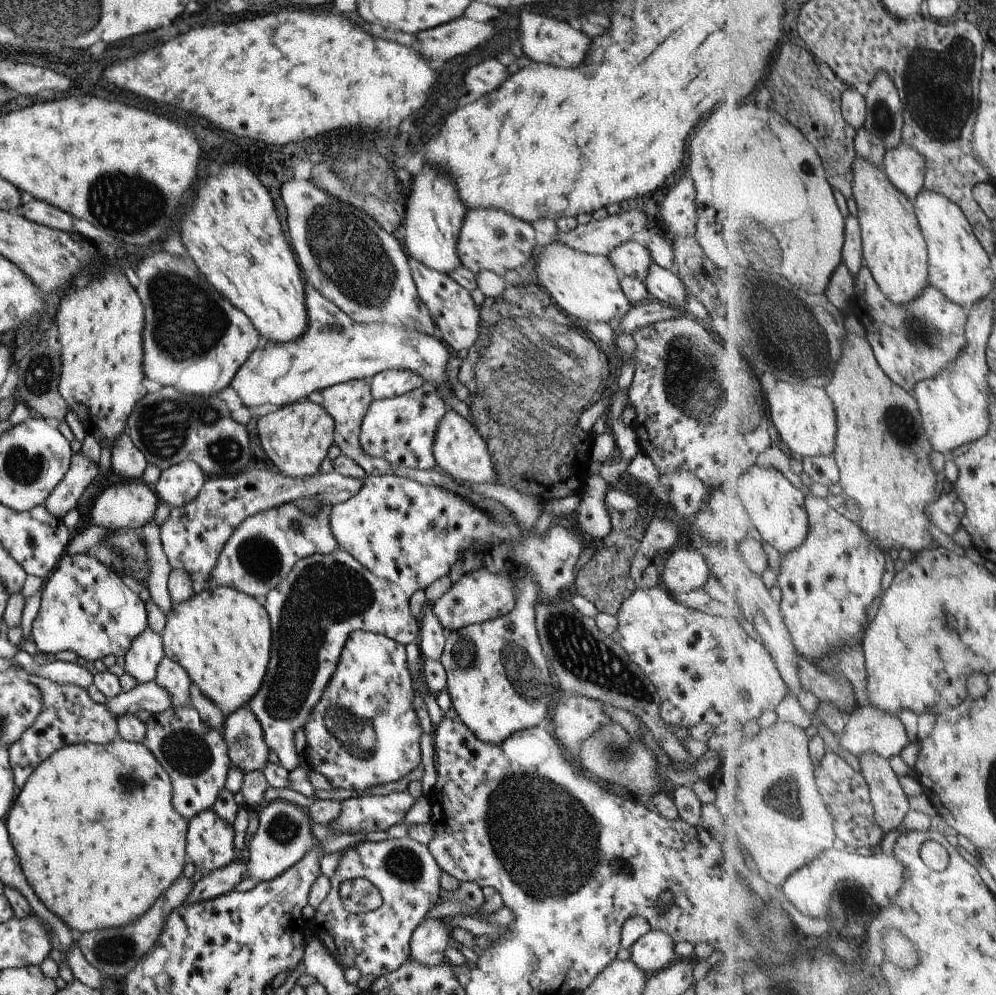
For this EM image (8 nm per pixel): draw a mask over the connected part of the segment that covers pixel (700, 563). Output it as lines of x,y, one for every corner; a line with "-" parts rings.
691,546
669,550
662,566
659,583
670,595
701,589
709,575
704,558

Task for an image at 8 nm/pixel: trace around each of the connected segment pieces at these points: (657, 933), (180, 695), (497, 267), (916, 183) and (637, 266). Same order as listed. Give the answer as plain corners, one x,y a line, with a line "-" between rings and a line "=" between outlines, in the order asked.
650,928
631,944
630,959
650,976
677,959
674,945
666,932
=
163,655
155,667
154,681
170,694
171,706
189,705
190,678
182,666
=
496,208
467,209
456,240
458,261
473,274
489,271
503,277
507,270
520,270
532,256
535,248
531,224
=
899,143
887,149
883,166
889,178
914,203
919,193
925,188
924,182
928,172
928,162
914,146
=
633,240
610,250
607,258
620,275
627,275
642,282
652,262
649,251

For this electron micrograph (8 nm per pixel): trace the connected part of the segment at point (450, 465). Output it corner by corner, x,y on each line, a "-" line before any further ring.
446,409
438,422
431,447
435,464
454,480
465,480
469,483
493,483
493,452
487,448
486,442
479,436
476,428
454,409

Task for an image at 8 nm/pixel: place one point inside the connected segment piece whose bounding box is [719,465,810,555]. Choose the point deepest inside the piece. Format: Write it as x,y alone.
777,508

